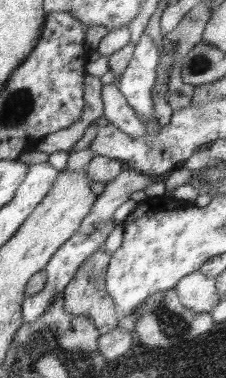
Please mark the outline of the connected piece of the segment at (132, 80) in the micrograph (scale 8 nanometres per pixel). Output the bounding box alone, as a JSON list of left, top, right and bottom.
[116,31,159,122]

